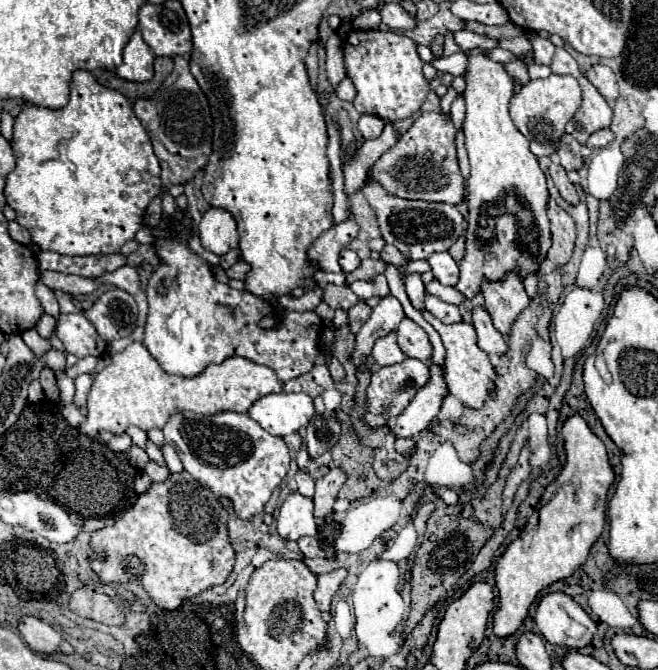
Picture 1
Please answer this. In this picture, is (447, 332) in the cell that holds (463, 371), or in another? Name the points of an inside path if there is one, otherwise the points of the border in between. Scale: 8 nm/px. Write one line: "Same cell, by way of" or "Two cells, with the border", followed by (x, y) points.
Same cell, by way of (459, 344)

